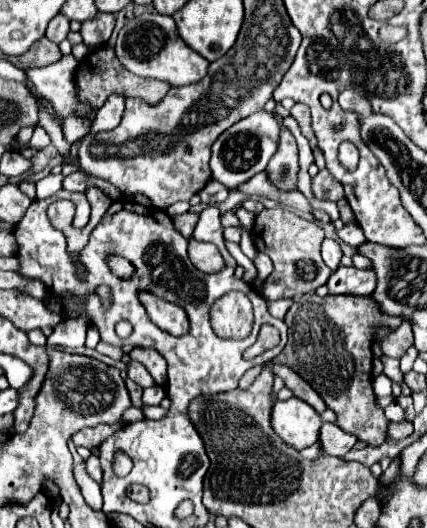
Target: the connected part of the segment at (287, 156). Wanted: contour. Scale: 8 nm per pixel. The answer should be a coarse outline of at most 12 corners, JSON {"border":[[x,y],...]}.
{"border":[[286,128],[266,174],[278,190],[298,190],[298,148]]}

